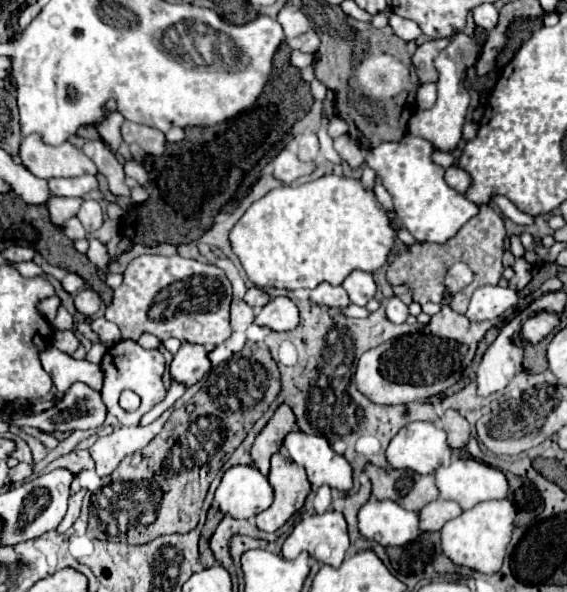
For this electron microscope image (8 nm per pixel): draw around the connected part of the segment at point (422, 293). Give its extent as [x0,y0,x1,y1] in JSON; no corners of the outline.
[387,206,505,314]

